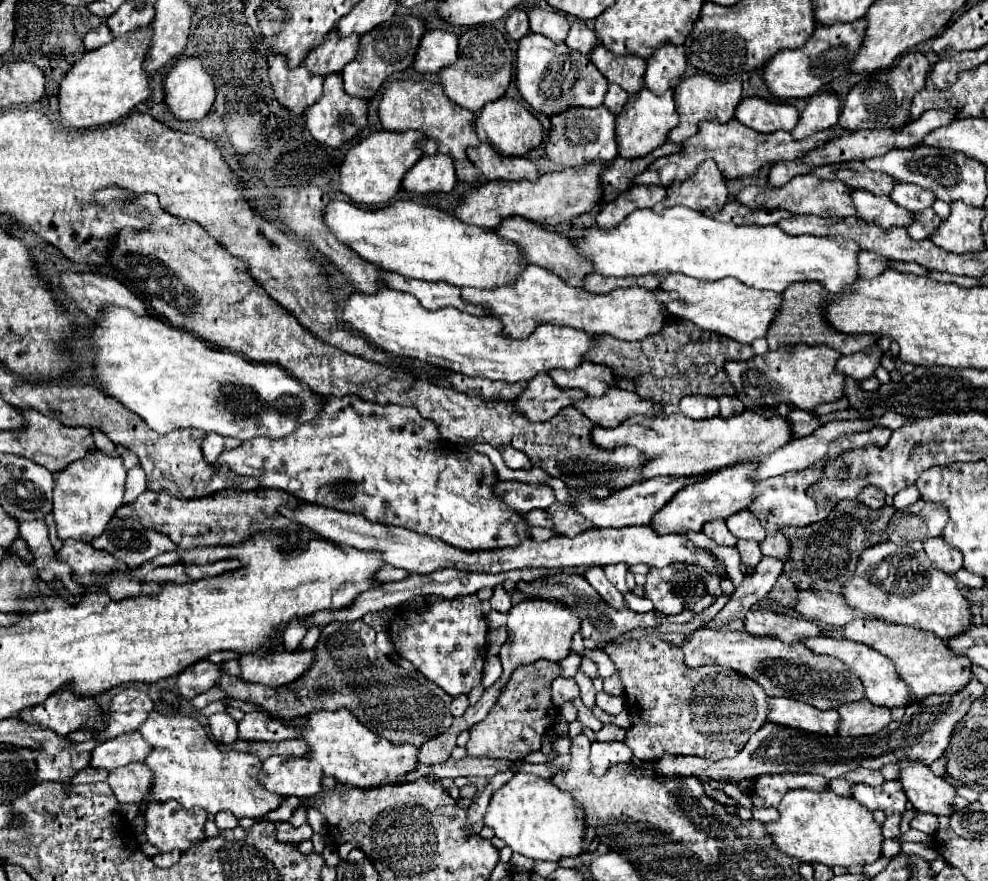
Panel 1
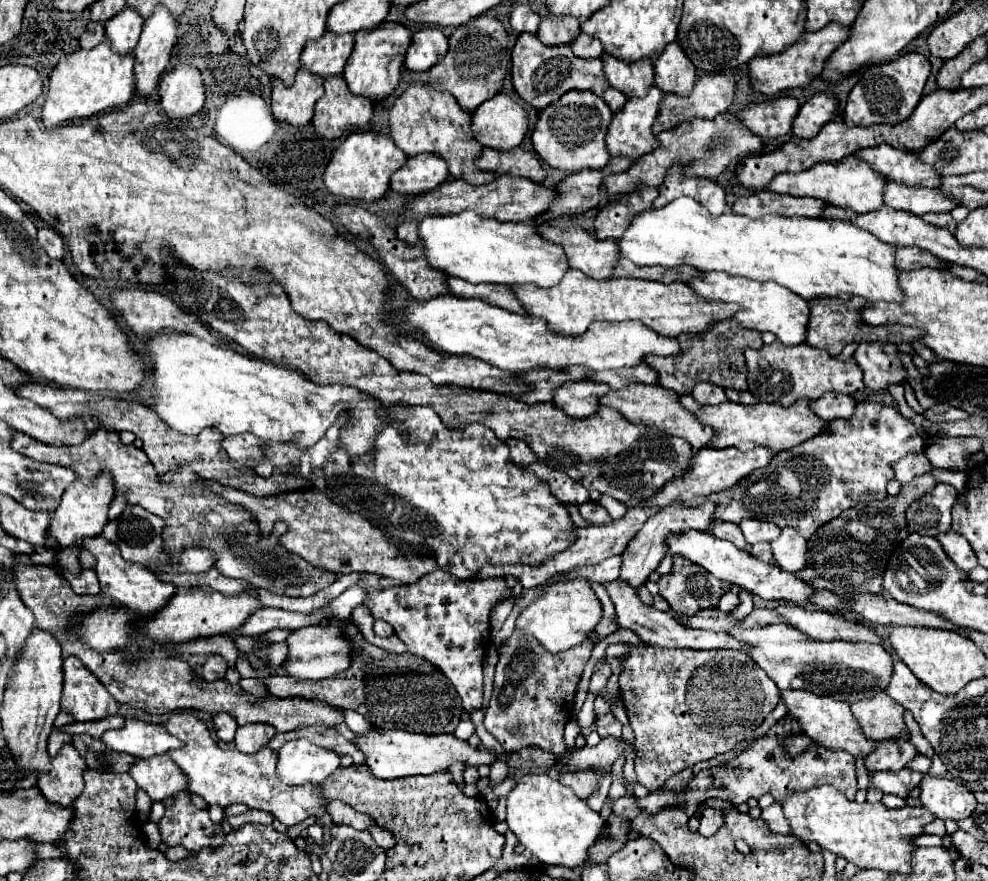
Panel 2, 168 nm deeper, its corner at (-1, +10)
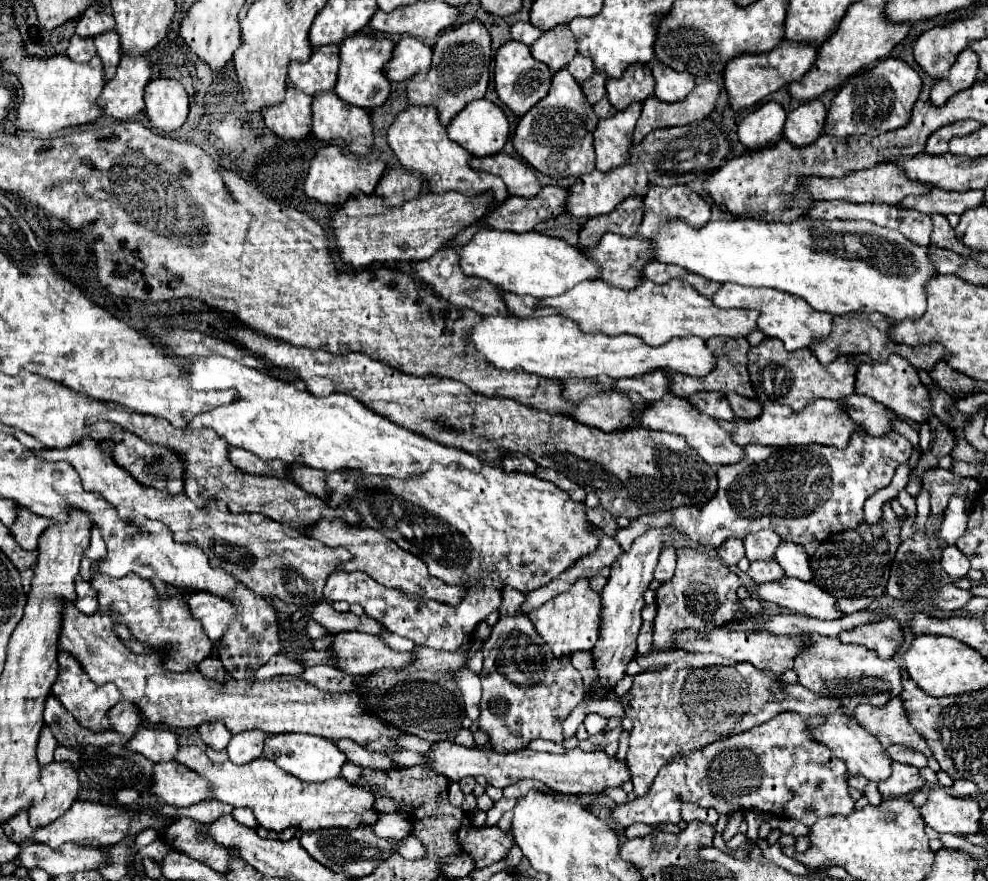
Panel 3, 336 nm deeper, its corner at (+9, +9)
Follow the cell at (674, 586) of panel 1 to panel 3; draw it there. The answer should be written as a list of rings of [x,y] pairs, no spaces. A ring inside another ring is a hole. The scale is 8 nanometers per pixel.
[[[681,547],[677,551],[677,569],[671,581],[663,583],[657,591],[657,617],[653,621],[653,649],[675,649],[675,635],[685,629],[695,629],[699,633],[723,627],[727,623],[737,623],[749,617],[749,613],[739,605],[737,589],[741,579],[719,559],[705,555],[691,547]]]

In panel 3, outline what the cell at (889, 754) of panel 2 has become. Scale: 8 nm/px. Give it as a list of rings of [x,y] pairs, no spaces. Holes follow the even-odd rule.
[[[893,745],[887,751],[889,751],[893,761],[907,763],[907,765],[913,765],[913,767],[919,767],[919,769],[927,767],[927,757],[923,753],[919,753],[919,751],[913,751],[913,749],[905,747],[905,745]]]

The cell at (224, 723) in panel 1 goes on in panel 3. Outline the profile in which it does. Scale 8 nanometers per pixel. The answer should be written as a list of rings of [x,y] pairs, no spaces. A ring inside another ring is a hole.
[[[203,723],[199,725],[199,735],[203,743],[215,751],[223,751],[231,739],[231,733],[223,723]]]

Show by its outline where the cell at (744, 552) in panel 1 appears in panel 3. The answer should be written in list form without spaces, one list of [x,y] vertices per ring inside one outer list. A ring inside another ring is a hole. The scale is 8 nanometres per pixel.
[[[767,559],[767,561],[751,563],[747,575],[755,583],[773,583],[773,581],[781,581],[785,577],[785,571],[781,569],[781,565],[775,559]]]

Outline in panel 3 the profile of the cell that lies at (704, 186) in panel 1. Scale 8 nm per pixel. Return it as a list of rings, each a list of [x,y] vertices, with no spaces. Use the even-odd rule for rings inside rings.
[[[675,185],[669,189],[651,187],[645,197],[645,217],[639,227],[639,235],[653,239],[663,223],[681,219],[691,227],[703,227],[711,217],[709,205],[687,185]]]

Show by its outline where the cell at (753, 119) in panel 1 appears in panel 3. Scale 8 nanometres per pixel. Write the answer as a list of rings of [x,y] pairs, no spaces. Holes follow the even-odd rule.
[[[763,103],[759,109],[751,111],[739,123],[739,141],[751,149],[767,149],[773,147],[783,137],[785,125],[785,111],[779,103]]]

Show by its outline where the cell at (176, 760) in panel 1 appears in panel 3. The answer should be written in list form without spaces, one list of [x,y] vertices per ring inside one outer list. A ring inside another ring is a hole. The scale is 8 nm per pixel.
[[[195,745],[179,747],[175,761],[197,771],[203,779],[209,779],[209,783],[213,783],[215,799],[233,807],[249,807],[255,813],[257,823],[269,831],[279,833],[285,827],[297,827],[301,831],[317,831],[329,827],[355,829],[359,825],[373,825],[381,817],[381,813],[375,809],[375,795],[359,785],[349,783],[343,777],[321,783],[305,783],[281,771],[265,757],[255,759],[253,763],[245,763],[241,767],[229,761],[213,763],[205,755],[205,751]]]

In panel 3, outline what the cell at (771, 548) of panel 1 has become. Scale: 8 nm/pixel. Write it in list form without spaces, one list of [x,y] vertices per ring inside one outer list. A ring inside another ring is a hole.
[[[781,543],[775,555],[777,563],[785,569],[787,577],[795,577],[801,581],[811,581],[813,573],[809,567],[809,555],[801,545],[795,543]]]

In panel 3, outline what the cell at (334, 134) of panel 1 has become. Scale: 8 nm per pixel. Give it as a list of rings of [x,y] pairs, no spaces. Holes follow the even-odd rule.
[[[321,93],[313,97],[313,135],[321,141],[337,141],[341,139],[343,145],[349,149],[349,153],[355,155],[369,155],[373,149],[373,125],[371,117],[365,109],[343,103],[337,93]]]

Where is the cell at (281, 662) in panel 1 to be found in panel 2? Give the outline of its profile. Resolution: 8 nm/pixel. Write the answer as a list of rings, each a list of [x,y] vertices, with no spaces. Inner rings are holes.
[[[333,624],[327,626],[307,626],[307,628],[299,628],[293,630],[287,638],[287,660],[283,662],[283,670],[287,672],[287,676],[293,678],[309,678],[309,680],[321,680],[321,678],[331,678],[339,672],[343,672],[345,668],[349,668],[349,642],[343,638],[341,630]]]

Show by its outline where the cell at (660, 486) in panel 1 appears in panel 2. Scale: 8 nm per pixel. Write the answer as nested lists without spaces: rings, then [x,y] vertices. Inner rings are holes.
[[[757,446],[753,450],[697,450],[689,462],[689,468],[685,470],[683,476],[677,476],[677,478],[671,478],[669,482],[665,482],[665,486],[649,496],[649,498],[643,498],[639,500],[639,508],[647,508],[647,506],[657,506],[657,508],[663,508],[665,504],[673,502],[675,498],[699,498],[699,496],[709,496],[713,492],[719,492],[719,490],[727,490],[731,486],[735,486],[735,482],[739,482],[741,478],[745,478],[747,474],[751,474],[753,470],[757,468],[765,468],[771,458],[773,458],[773,450],[767,448],[767,446]]]

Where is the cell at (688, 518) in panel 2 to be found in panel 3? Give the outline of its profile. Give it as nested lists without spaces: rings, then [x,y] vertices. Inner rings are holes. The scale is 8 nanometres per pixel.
[[[663,527],[663,529],[651,529],[645,535],[637,537],[631,551],[623,553],[617,563],[611,567],[611,577],[609,583],[605,585],[601,593],[601,623],[599,623],[599,639],[595,647],[591,649],[593,653],[593,667],[595,667],[595,681],[591,685],[589,693],[595,693],[597,687],[603,687],[605,697],[617,681],[621,681],[627,675],[627,663],[635,657],[637,653],[637,633],[641,629],[641,609],[645,605],[643,595],[649,589],[649,583],[653,581],[653,571],[659,559],[659,551],[665,545],[665,539],[673,535],[673,527]]]

